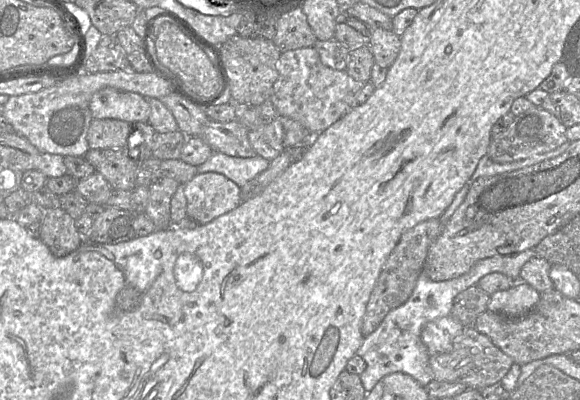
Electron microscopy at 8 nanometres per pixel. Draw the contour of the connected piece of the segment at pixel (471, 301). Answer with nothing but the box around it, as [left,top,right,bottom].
[451,285,490,326]

